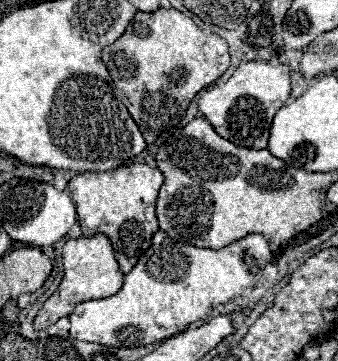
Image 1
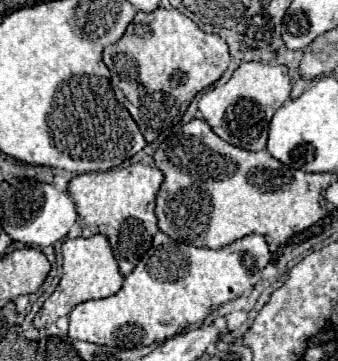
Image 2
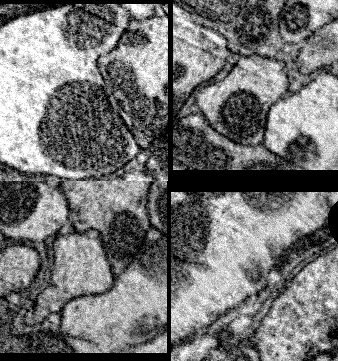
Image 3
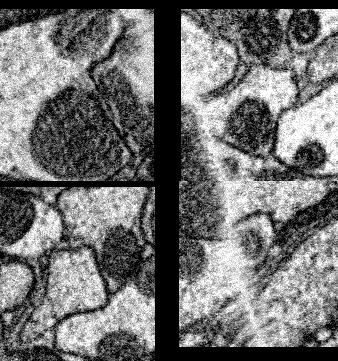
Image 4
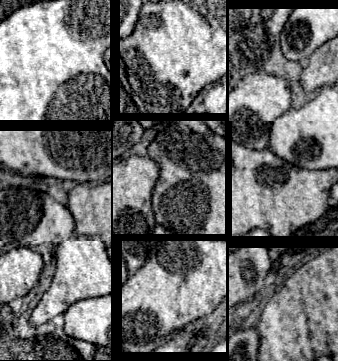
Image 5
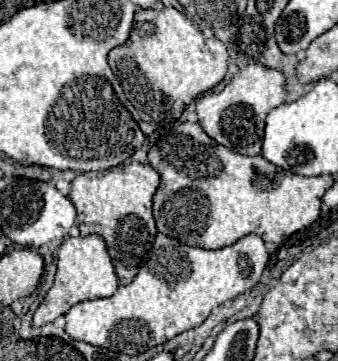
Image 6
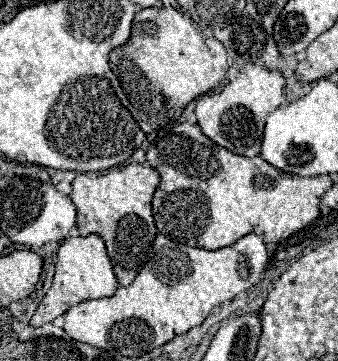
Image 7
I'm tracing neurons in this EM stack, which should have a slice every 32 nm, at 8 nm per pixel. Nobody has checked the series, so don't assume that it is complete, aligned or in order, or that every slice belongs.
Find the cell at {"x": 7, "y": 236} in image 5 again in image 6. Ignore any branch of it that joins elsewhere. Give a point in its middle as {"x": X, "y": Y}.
{"x": 31, "y": 213}

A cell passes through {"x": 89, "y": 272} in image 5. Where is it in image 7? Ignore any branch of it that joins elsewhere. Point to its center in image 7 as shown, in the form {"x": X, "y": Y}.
{"x": 84, "y": 272}

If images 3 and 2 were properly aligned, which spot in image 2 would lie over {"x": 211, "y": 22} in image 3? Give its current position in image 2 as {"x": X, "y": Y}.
{"x": 212, "y": 29}

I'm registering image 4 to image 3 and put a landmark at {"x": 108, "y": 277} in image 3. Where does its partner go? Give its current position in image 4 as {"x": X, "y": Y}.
{"x": 103, "y": 294}

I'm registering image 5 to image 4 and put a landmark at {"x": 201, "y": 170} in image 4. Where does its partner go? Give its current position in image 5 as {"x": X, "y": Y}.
{"x": 184, "y": 148}

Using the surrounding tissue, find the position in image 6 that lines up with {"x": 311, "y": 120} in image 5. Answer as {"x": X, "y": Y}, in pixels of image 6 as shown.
{"x": 308, "y": 111}

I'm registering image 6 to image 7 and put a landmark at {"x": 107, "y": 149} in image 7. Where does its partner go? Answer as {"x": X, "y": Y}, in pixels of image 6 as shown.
{"x": 107, "y": 149}

